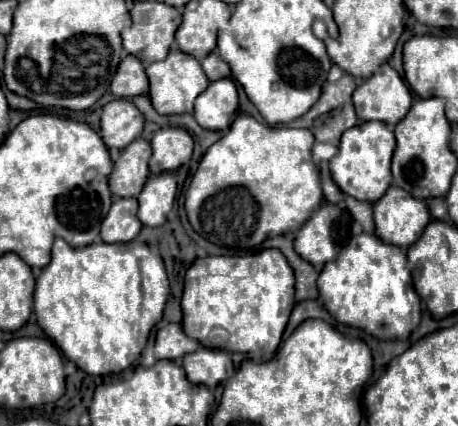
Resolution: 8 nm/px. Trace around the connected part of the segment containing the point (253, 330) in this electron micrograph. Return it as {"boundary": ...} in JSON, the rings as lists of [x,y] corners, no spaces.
{"boundary":[[[261,249],[249,255],[219,255],[195,259],[185,273],[181,299],[183,331],[203,347],[221,347],[229,353],[273,355],[295,305],[295,275],[285,255]]]}

